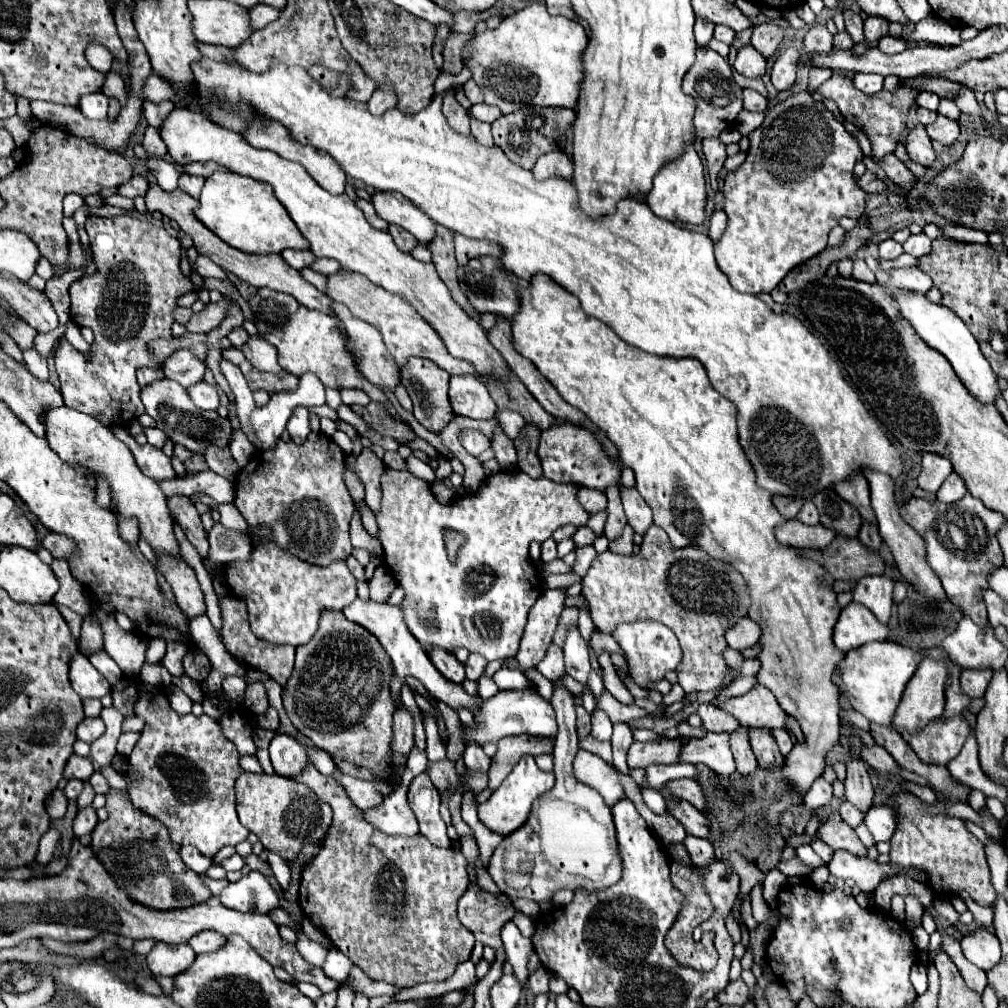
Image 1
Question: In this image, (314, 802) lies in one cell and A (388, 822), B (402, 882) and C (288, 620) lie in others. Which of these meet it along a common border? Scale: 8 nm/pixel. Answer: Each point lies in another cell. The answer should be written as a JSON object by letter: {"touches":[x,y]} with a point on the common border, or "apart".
{"A":"apart","B":{"touches":[321,799]},"C":"apart"}

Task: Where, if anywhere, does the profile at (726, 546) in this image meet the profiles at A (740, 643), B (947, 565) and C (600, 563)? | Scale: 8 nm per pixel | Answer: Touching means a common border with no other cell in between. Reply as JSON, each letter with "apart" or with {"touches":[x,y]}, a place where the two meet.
{"A":{"touches":[757,625]},"B":"apart","C":{"touches":[711,557]}}

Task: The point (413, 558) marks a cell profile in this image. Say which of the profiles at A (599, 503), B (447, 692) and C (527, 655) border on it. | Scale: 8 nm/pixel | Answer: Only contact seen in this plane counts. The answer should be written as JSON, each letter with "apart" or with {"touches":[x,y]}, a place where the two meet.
{"A":{"touches":[580,503]},"B":{"touches":[409,628]},"C":{"touches":[526,621]}}

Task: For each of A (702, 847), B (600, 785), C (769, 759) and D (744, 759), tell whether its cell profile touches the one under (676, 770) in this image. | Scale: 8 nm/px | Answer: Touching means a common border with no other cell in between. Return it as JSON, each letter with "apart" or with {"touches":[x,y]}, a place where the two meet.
{"A":"apart","B":"apart","C":"apart","D":"apart"}

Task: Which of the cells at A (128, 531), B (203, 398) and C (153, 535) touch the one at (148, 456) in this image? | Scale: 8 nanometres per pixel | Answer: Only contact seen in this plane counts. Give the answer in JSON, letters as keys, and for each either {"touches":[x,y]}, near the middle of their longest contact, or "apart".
{"A":"apart","B":"apart","C":{"touches":[133,455]}}

